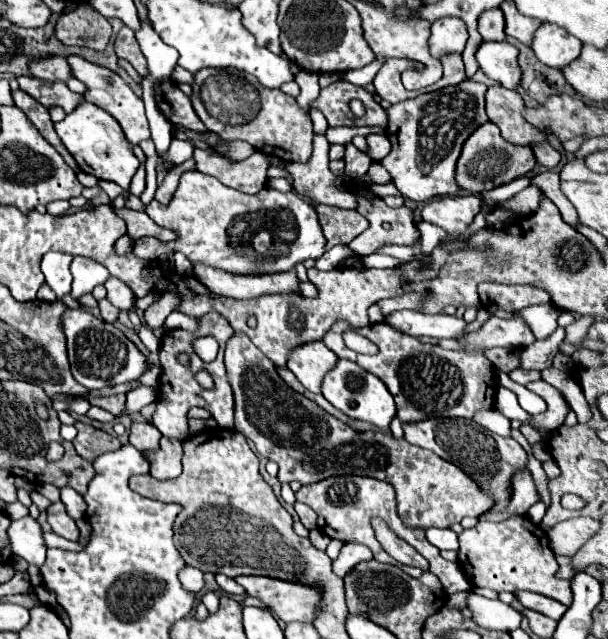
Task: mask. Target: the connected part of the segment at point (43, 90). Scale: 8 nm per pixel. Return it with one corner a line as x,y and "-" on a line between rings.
18,76
16,80
24,92
28,92
32,98
36,98
46,108
62,106
66,112
72,112
82,100
80,94
70,92
66,84
62,82
44,82
34,76

